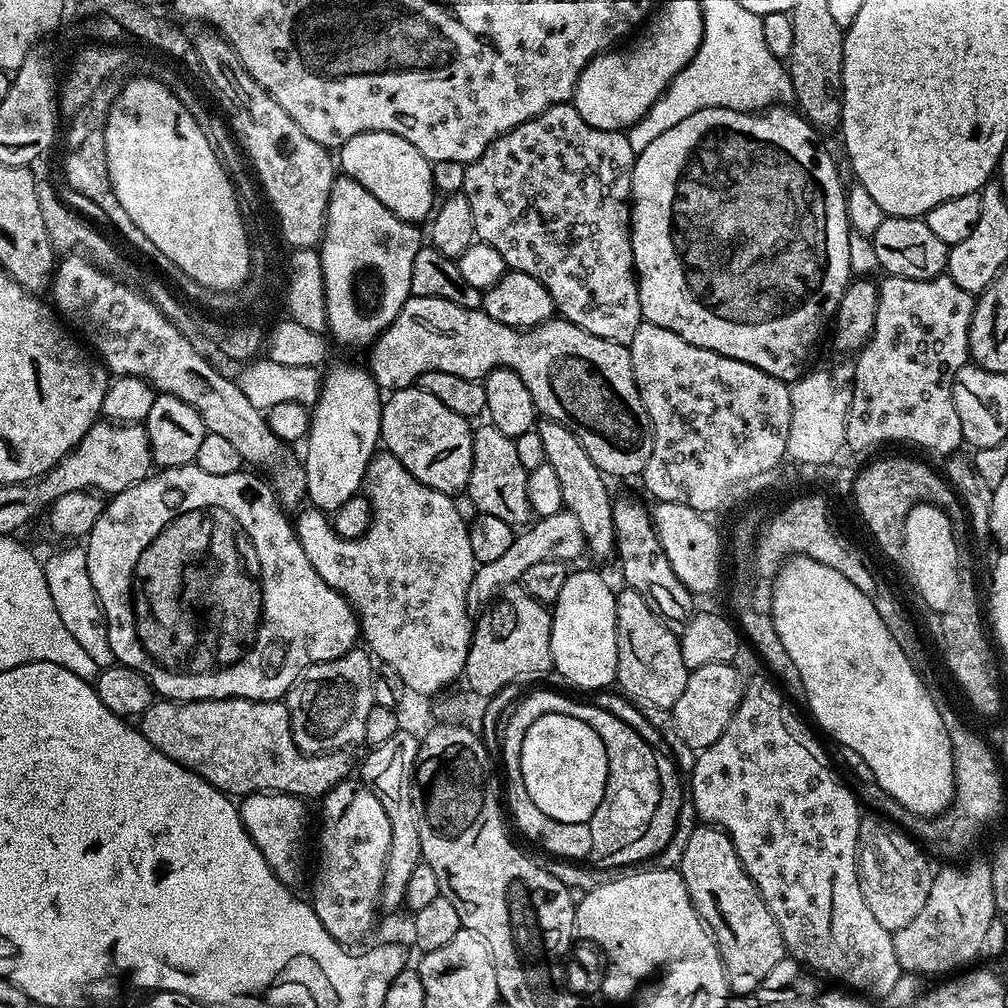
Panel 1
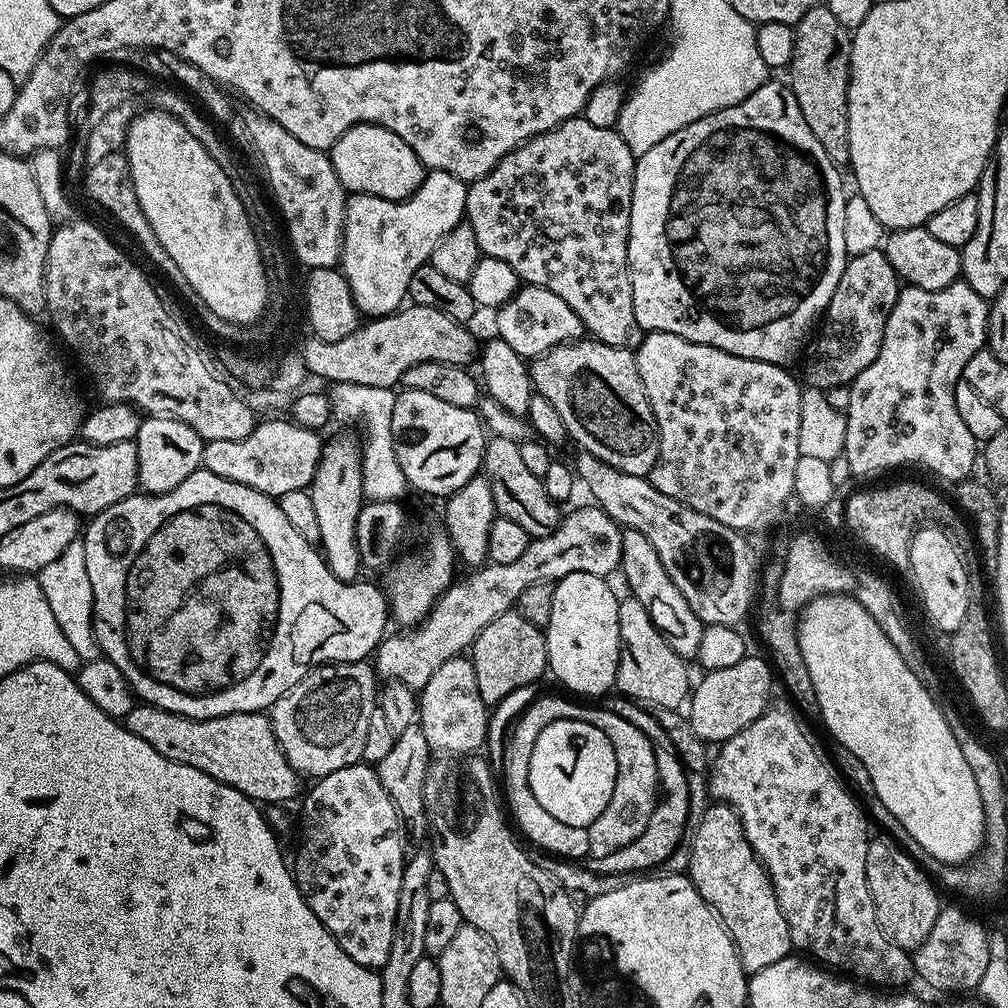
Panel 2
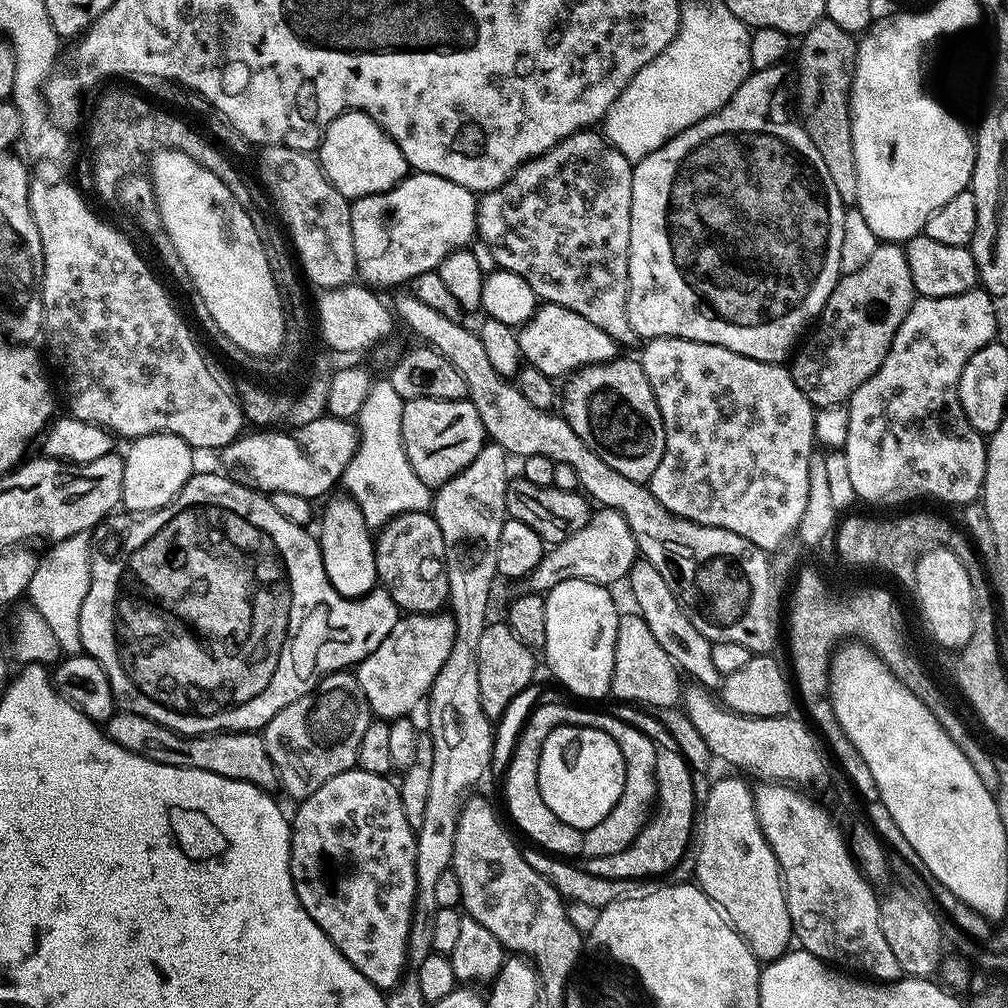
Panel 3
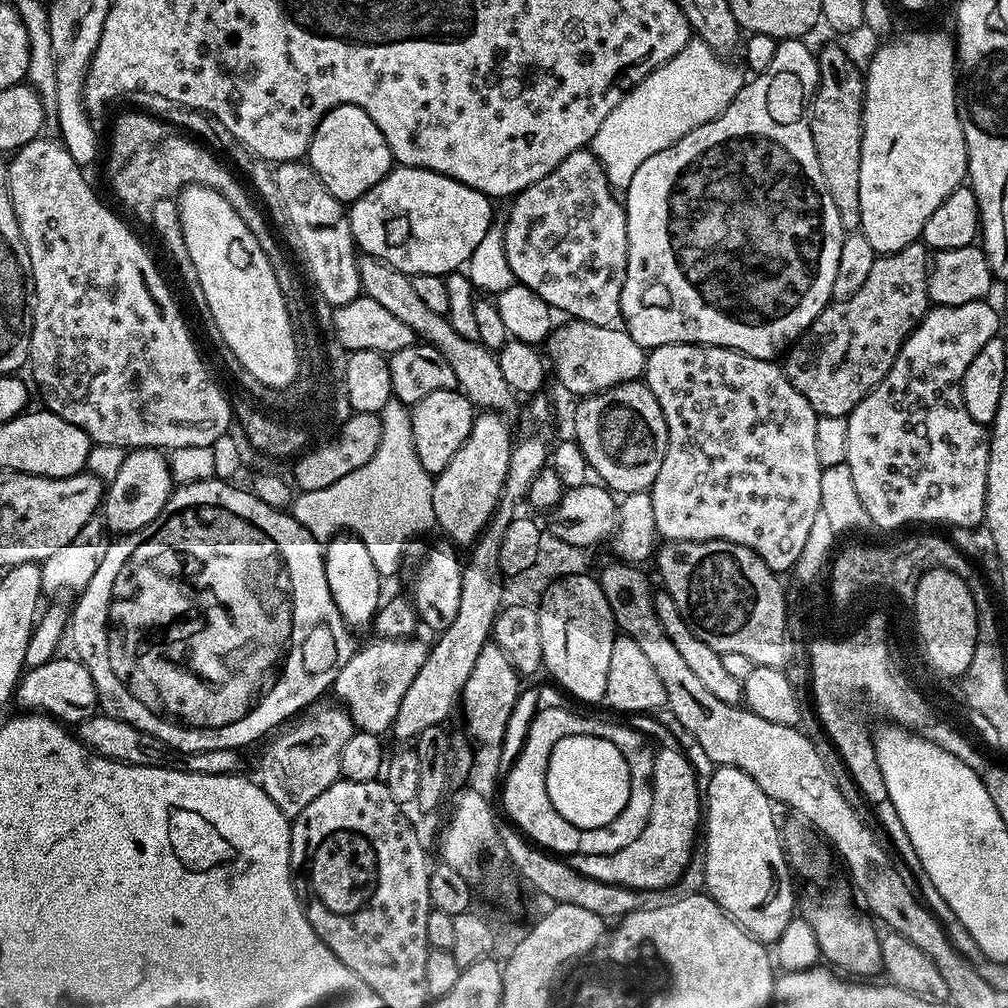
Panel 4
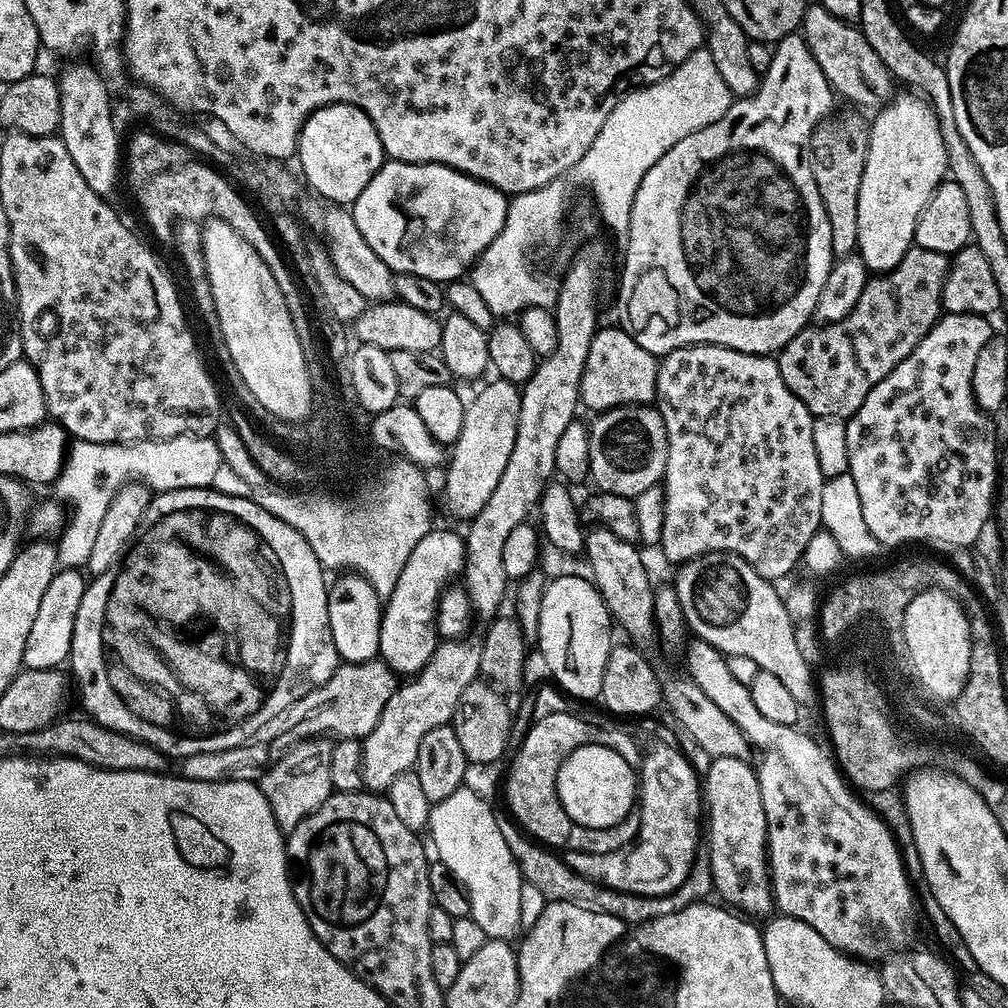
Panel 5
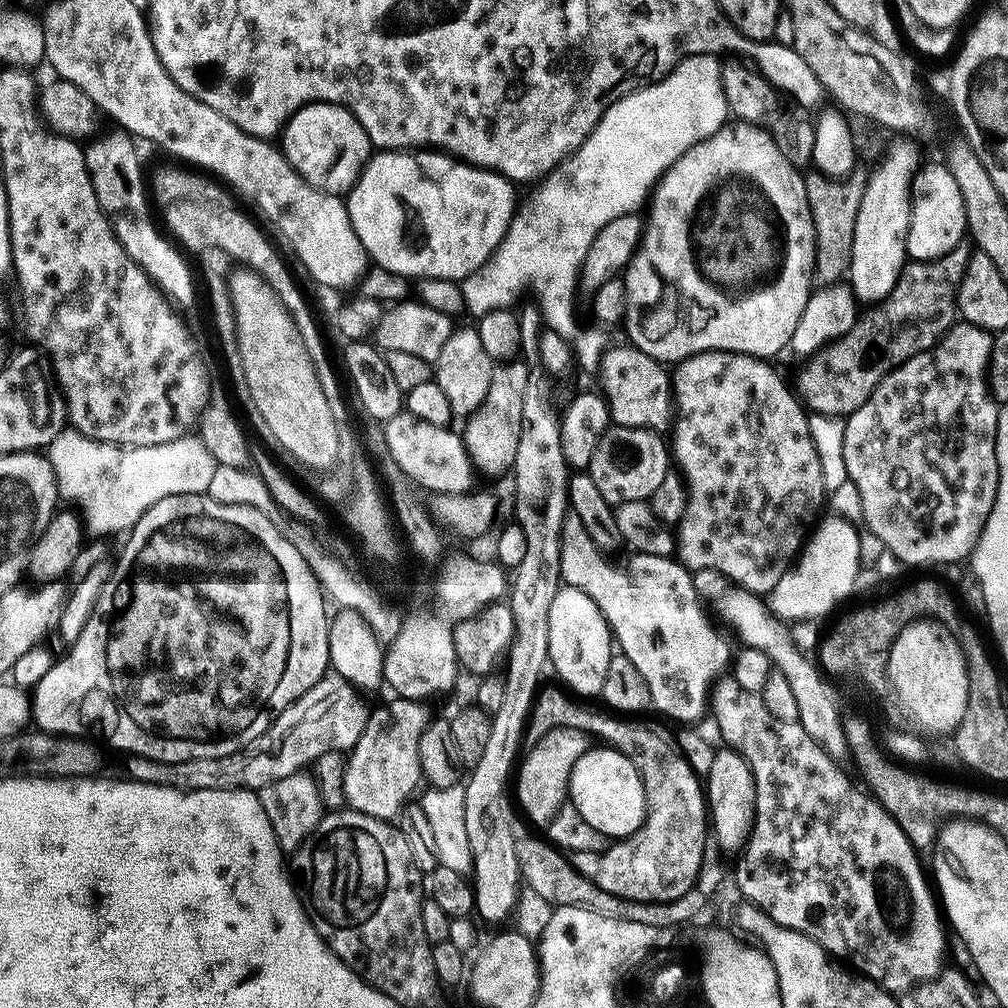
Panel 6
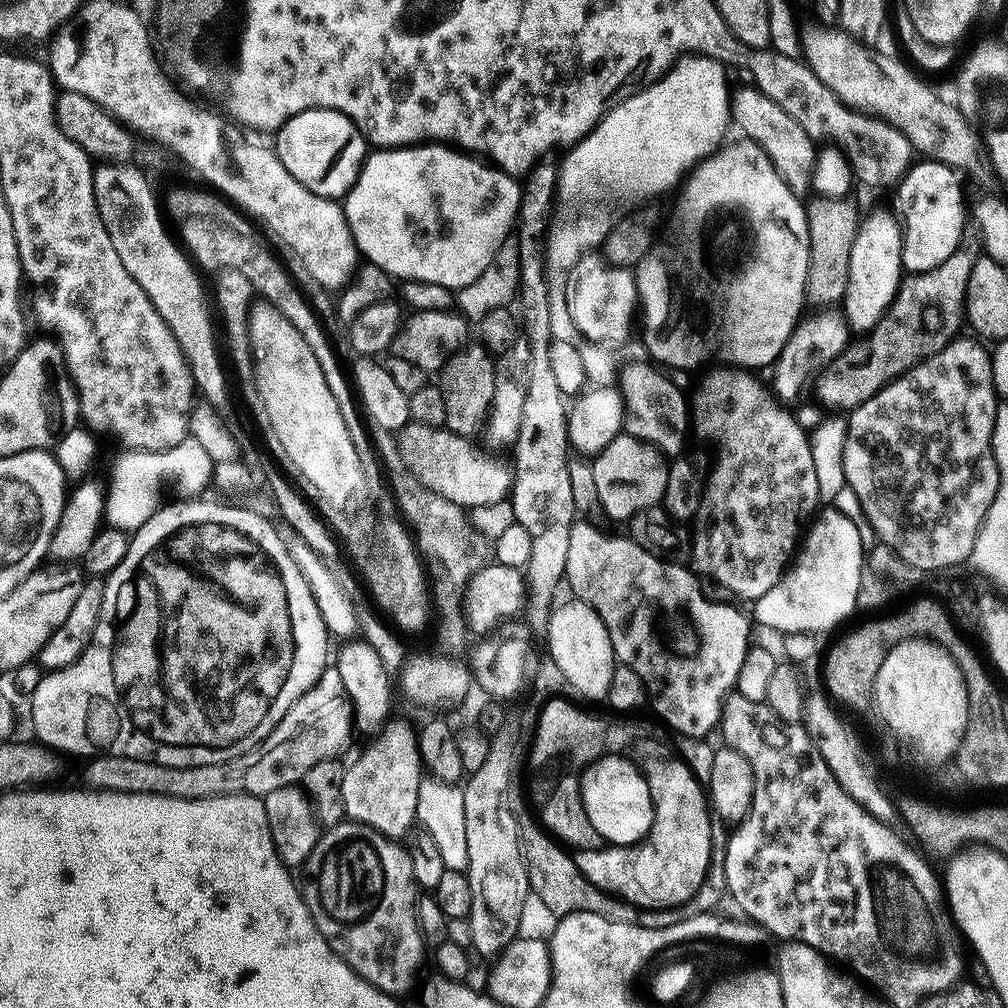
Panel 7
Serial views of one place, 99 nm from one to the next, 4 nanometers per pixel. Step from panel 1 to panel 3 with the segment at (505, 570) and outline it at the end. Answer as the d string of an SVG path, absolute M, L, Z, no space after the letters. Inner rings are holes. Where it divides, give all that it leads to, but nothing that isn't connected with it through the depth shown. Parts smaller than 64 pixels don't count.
M600 508L588 517L586 526L578 534L570 534L561 544L553 544L545 551L538 566L530 575L531 591L546 594L558 582L589 580L595 584L613 586L627 577L638 559L636 539L622 514L613 508ZM404 614L393 624L390 634L382 638L382 646L374 650L366 659L355 665L354 675L360 684L373 717L391 722L400 716L408 716L416 708L416 703L423 701L432 688L442 662L450 658L450 650L456 637L456 622L448 614Z

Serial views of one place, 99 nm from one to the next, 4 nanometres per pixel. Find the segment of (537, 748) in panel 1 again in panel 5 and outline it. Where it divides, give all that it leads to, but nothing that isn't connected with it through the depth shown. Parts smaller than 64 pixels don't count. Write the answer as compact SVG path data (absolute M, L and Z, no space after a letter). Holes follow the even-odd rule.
M580 745L566 757L556 775L558 798L571 818L581 828L609 828L622 822L638 800L638 776L633 765L614 748L604 745Z

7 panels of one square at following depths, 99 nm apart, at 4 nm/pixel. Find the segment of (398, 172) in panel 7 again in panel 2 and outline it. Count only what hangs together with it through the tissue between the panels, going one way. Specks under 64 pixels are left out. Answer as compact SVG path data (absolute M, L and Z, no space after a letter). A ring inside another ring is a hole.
M436 170L431 173L430 182L421 184L420 189L405 200L387 200L359 194L347 197L344 205L344 249L340 252L338 267L344 273L356 308L361 314L368 318L390 316L405 303L414 270L429 263L434 246L438 246L442 237L465 219L467 193L465 181L451 176L449 172Z

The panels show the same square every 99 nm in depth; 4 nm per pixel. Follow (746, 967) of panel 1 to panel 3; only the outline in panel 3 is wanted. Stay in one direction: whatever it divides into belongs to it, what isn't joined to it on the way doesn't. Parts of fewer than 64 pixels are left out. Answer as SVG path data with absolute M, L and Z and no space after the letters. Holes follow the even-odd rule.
M724 776L721 780L716 778L711 781L709 794L702 804L702 815L698 820L698 841L700 849L698 850L697 864L694 867L694 873L696 873L696 877L694 877L695 883L704 891L708 899L720 909L728 923L736 929L737 934L748 943L748 948L756 955L757 960L767 962L769 960L777 960L779 956L783 956L785 952L789 951L791 944L788 943L793 943L794 940L792 923L790 922L790 910L786 906L786 898L784 897L784 881L780 874L780 864L776 861L774 850L768 845L766 838L762 834L762 826L758 822L758 814L756 813L756 797L750 784L748 788L747 782L739 780L736 776Z

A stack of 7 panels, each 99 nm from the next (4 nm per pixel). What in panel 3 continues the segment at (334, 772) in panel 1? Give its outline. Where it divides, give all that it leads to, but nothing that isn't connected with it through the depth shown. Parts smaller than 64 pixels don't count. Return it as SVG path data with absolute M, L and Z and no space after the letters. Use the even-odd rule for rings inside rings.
M117 710L106 721L106 731L118 746L154 762L210 770L214 774L222 774L222 778L251 782L265 790L275 789L275 784L276 787L278 784L278 773L264 745L264 737L256 732L209 732L207 736L183 736L181 732L170 730L142 714L123 710Z

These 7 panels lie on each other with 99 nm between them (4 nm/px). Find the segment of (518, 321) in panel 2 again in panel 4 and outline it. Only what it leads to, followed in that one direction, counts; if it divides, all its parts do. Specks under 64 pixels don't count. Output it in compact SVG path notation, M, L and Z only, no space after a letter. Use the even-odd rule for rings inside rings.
M569 319L568 324L553 327L546 341L546 356L554 369L554 376L575 398L592 396L607 388L640 380L644 375L646 349L638 346L623 327L594 326L590 322Z

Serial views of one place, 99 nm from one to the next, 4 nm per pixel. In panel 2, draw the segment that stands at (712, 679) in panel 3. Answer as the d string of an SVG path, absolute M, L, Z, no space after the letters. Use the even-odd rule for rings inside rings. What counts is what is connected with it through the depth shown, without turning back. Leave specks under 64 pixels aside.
M627 529L622 535L622 554L620 555L619 571L624 572L624 580L628 583L627 591L650 614L654 626L668 637L668 645L684 661L695 661L698 654L698 642L702 642L702 634L706 625L690 610L690 602L682 598L682 590L670 582L670 574L666 574L666 566L662 566L662 558L658 558L658 550L650 546L646 534L638 534L638 530Z

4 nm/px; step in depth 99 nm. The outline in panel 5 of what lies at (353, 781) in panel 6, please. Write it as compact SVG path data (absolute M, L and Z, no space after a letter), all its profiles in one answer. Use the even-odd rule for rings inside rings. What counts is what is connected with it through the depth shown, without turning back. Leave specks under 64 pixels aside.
M461 638L437 643L433 656L424 668L407 681L409 684L401 683L393 692L390 702L386 702L386 706L378 718L378 726L374 726L372 733L363 737L362 740L364 746L362 778L365 789L376 794L383 793L403 772L413 771L418 758L418 746L422 746L422 738L426 738L426 734L430 734L430 730L451 721L454 710L458 706L458 698L462 698L462 690L466 690L466 686L477 683L480 676L480 649L475 643L467 644L468 642L467 639Z

